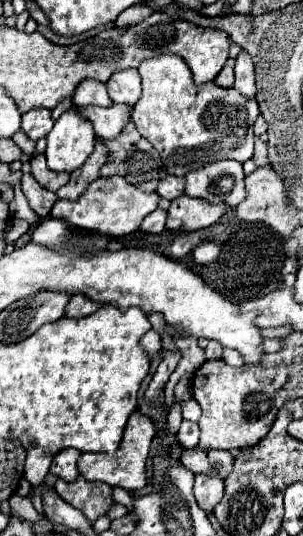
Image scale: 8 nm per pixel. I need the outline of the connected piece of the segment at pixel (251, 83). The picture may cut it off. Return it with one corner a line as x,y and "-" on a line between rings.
241,50
241,54
237,56
235,88
243,92
243,96
247,98
255,98
255,70
253,70
251,56
245,50

